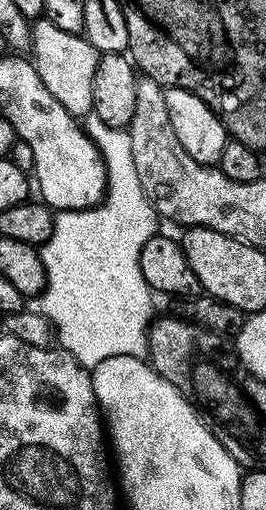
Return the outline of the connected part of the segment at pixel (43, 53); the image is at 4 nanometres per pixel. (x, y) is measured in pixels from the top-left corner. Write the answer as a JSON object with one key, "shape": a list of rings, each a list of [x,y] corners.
{"shape":[[[44,18],[32,21],[33,46],[31,49],[31,63],[37,69],[43,86],[75,118],[84,118],[93,111],[94,87],[92,80],[95,78],[99,53],[84,35],[67,30],[59,30],[55,22]]]}

